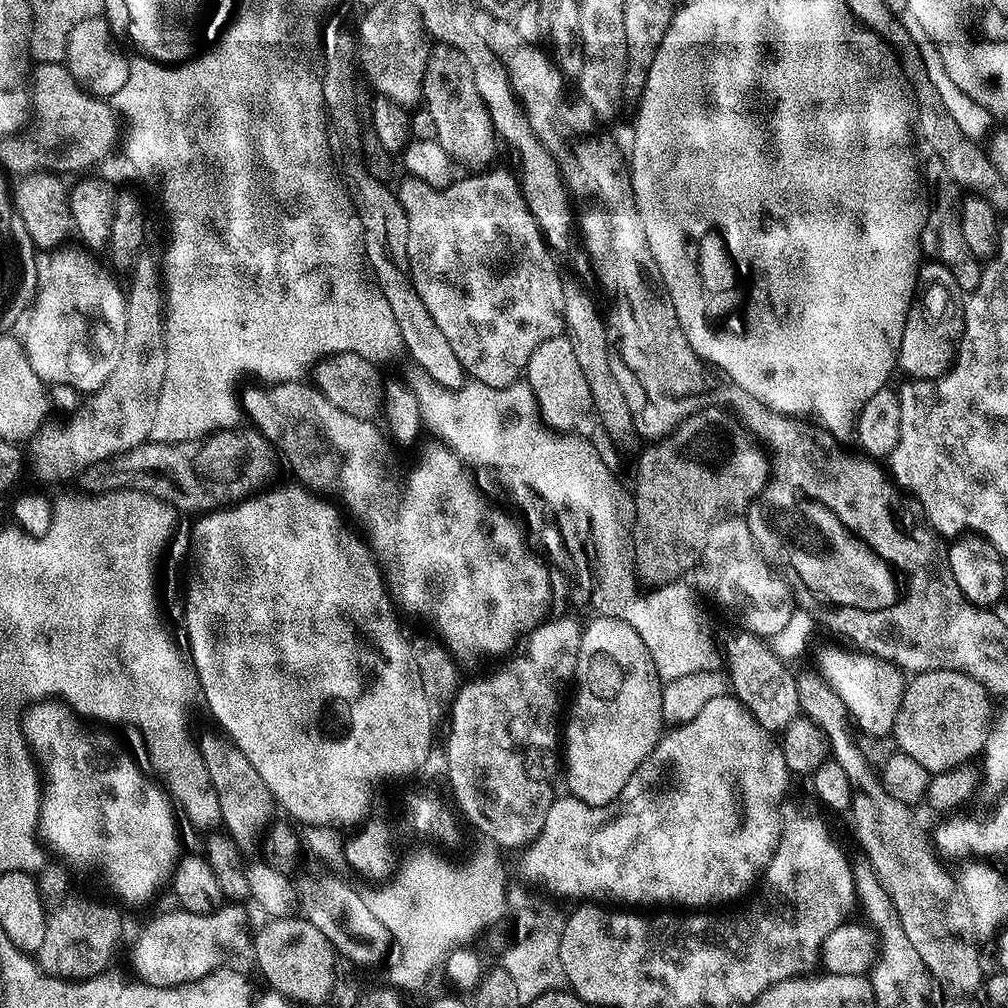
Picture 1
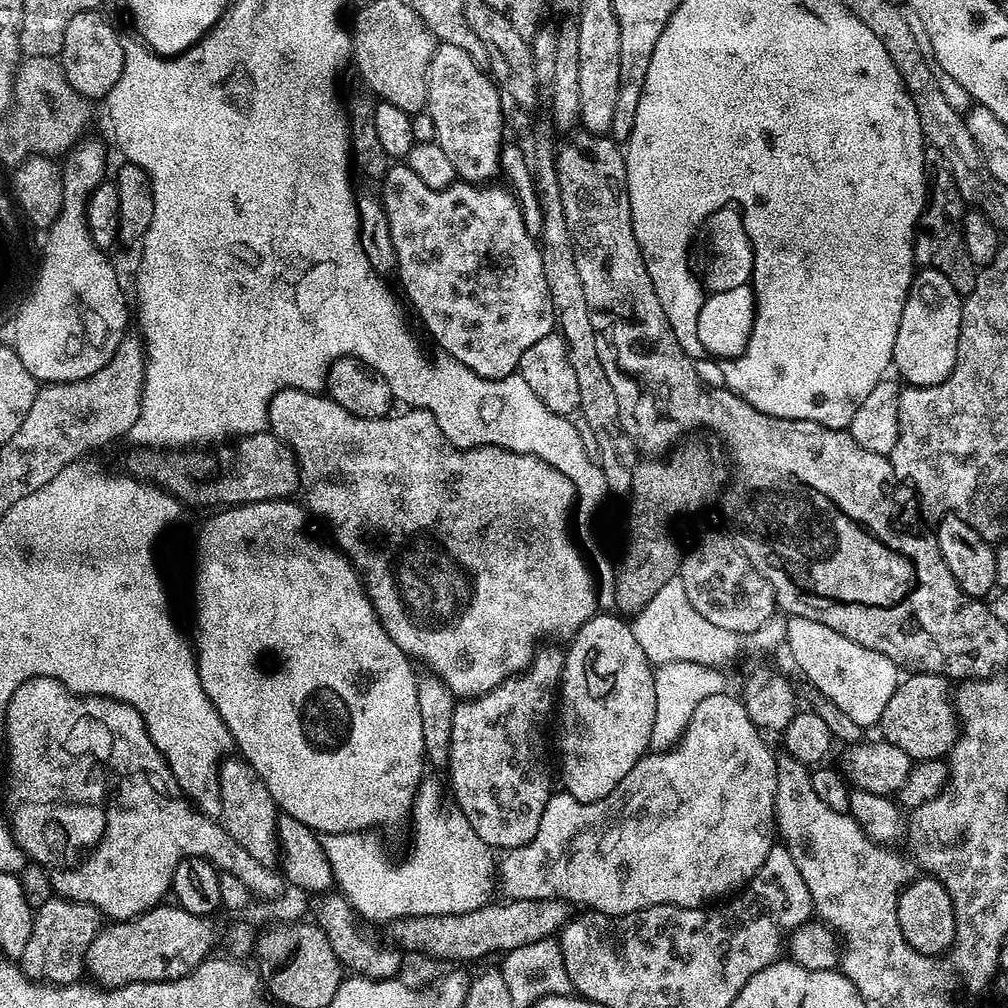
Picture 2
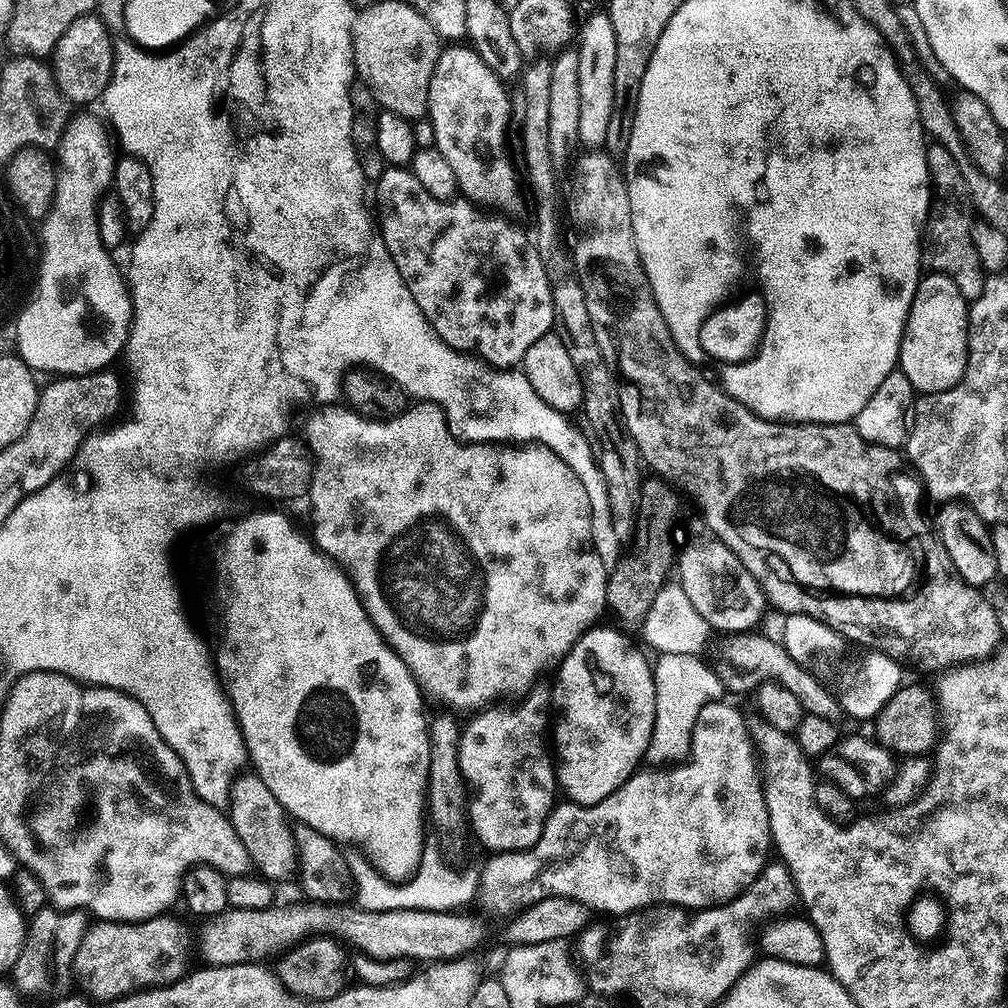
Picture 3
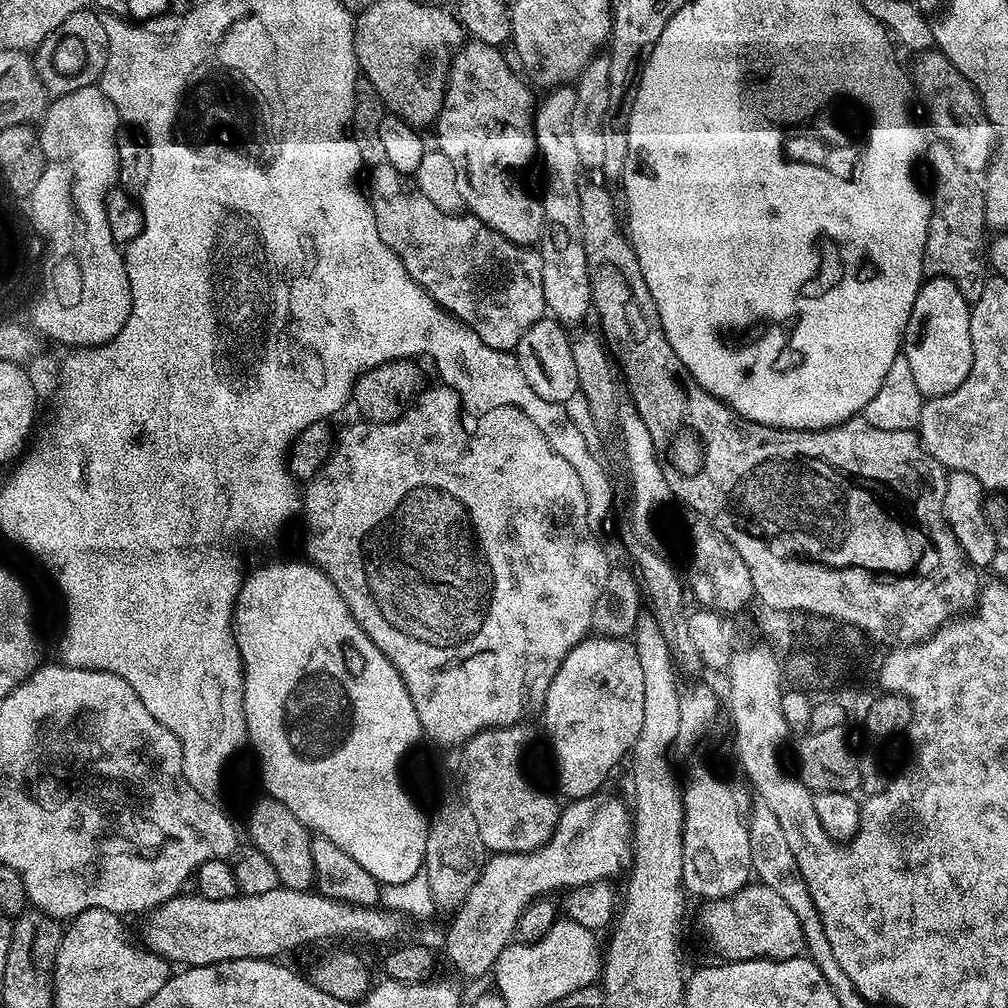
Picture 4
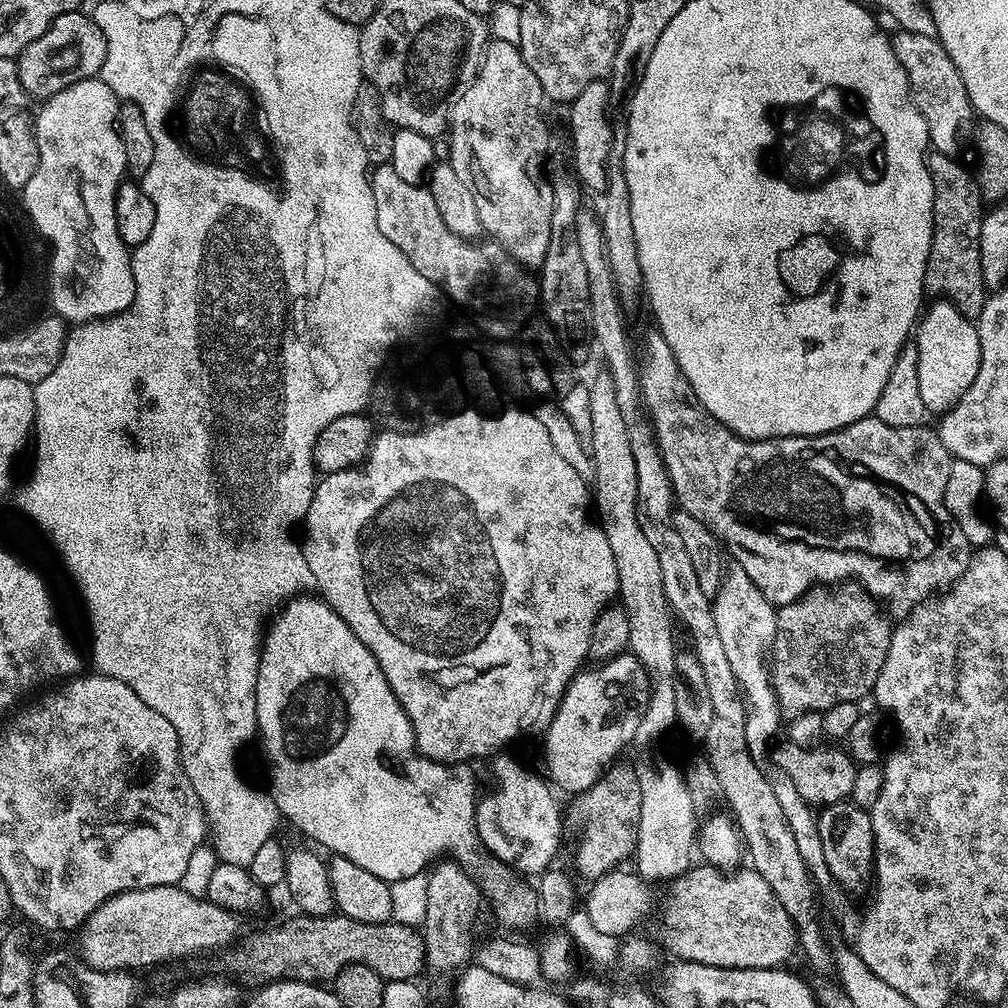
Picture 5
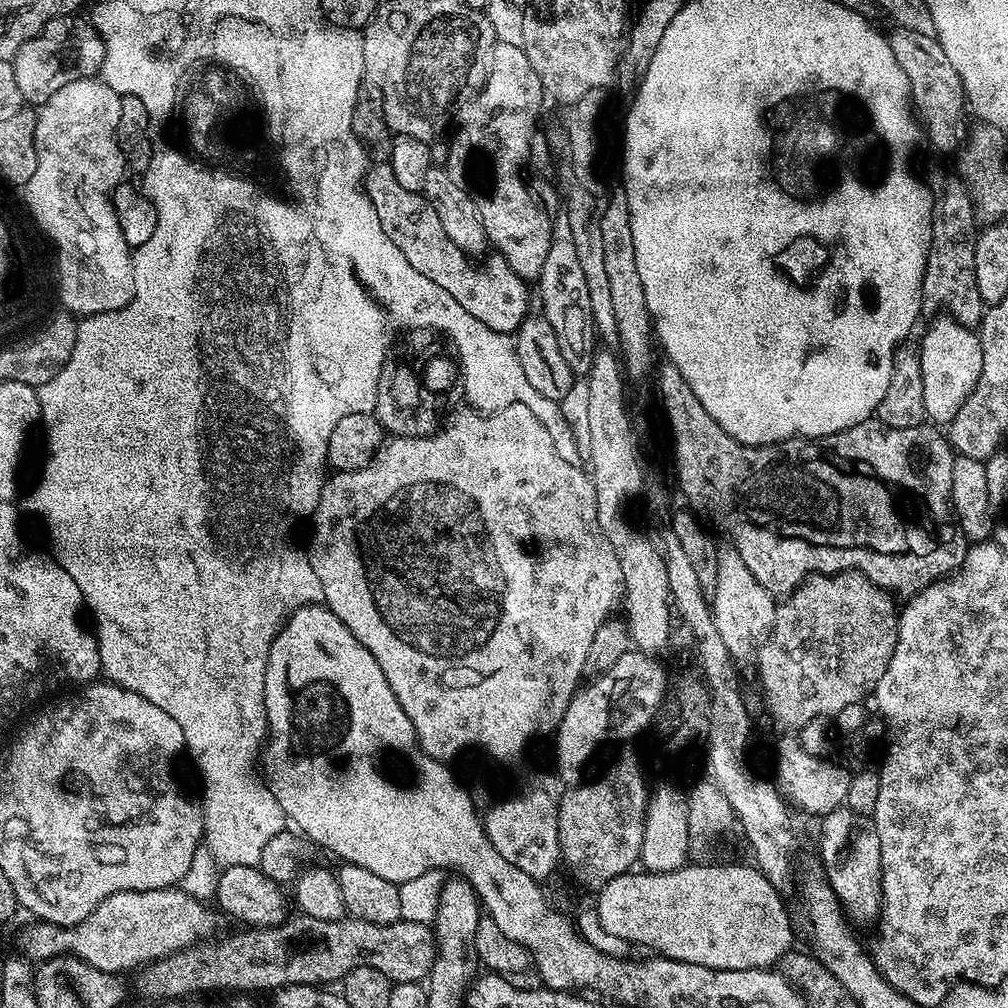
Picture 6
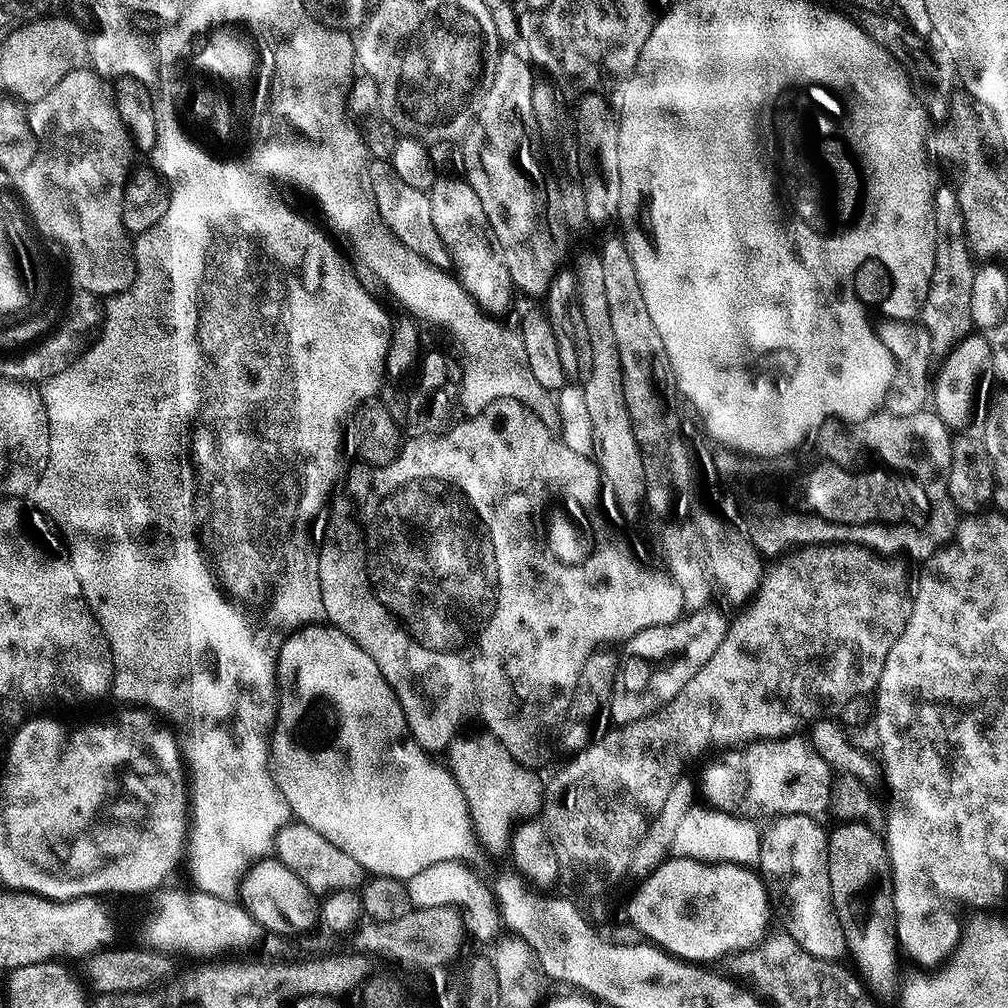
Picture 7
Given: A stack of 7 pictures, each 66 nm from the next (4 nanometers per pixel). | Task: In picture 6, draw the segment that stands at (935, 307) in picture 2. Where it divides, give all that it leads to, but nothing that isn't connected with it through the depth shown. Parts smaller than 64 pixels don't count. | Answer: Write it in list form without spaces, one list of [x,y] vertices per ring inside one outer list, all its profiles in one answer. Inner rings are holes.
[[[951,319],[936,320],[924,332],[924,341],[919,341],[920,361],[922,362],[922,398],[926,401],[926,417],[933,425],[947,426],[962,410],[970,394],[978,386],[982,374],[982,346],[980,337],[973,329],[953,322]]]

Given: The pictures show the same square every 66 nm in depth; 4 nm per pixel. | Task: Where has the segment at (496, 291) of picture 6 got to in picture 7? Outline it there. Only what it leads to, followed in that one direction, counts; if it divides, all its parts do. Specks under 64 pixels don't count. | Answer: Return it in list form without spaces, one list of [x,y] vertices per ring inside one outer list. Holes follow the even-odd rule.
[[[372,160],[369,163],[368,186],[374,194],[374,202],[378,206],[382,222],[394,233],[398,242],[402,242],[402,246],[406,246],[436,268],[448,270],[453,267],[452,255],[446,250],[442,238],[438,238],[438,229],[434,227],[428,192],[414,190],[414,186],[406,186],[406,182],[402,182],[402,178],[394,174],[392,165],[387,160]]]

